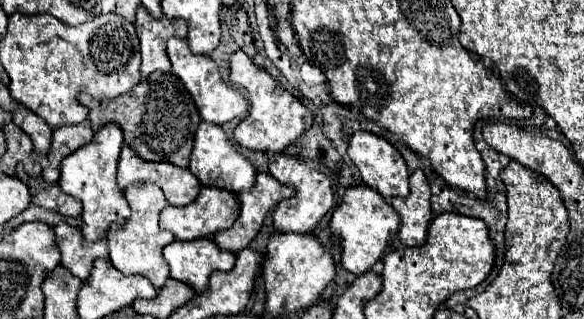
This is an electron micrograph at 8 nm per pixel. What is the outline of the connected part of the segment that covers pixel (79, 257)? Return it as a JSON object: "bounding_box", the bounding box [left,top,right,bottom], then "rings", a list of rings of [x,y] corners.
{"bounding_box":[53,223,107,279],"rings":[[[67,223],[53,227],[55,245],[61,251],[61,265],[69,269],[75,277],[87,279],[95,259],[107,259],[107,245],[101,243],[81,243],[81,231]]]}

